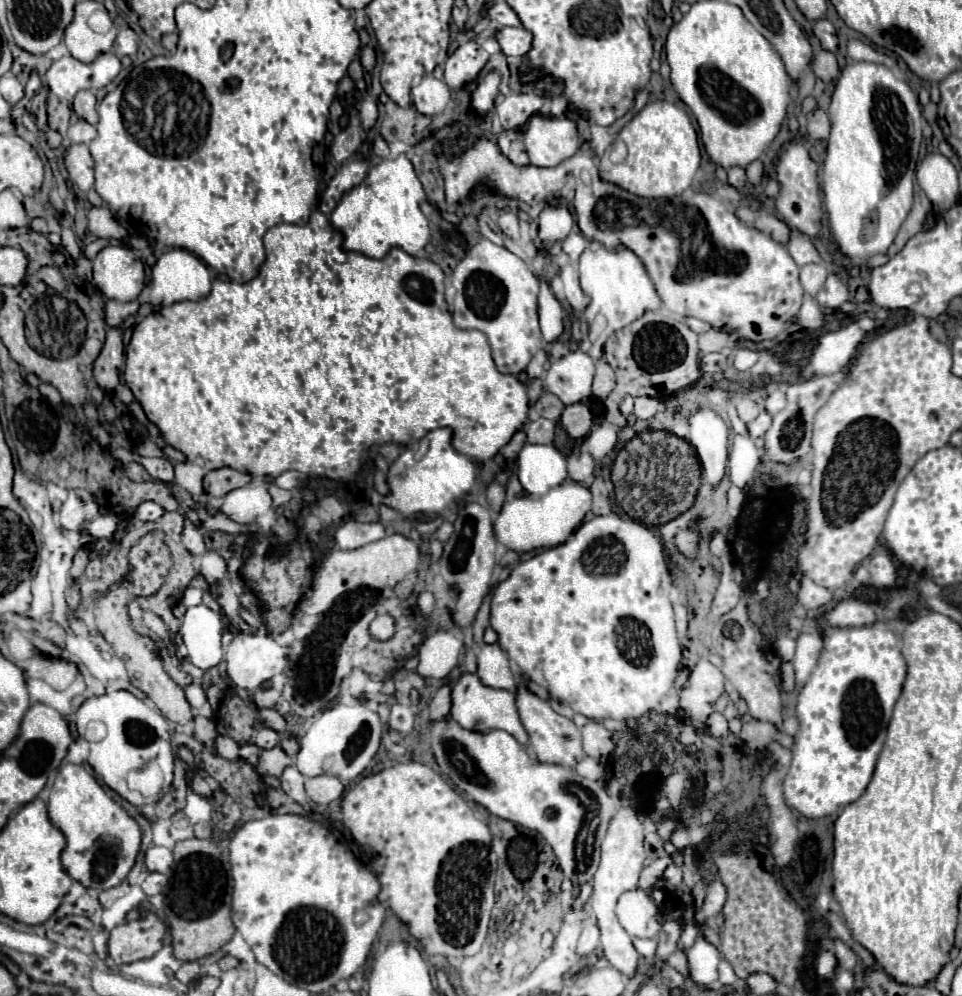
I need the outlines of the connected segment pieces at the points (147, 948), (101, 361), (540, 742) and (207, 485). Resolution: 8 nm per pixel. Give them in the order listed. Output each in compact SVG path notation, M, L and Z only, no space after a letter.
M140 912L134 924L116 926L110 932L108 954L116 964L152 958L164 946L166 934L168 926L156 912Z
M112 326L106 332L106 342L100 356L94 362L96 382L104 390L116 390L122 366L124 366L124 332L120 326Z
M518 684L518 692L516 692L516 708L522 720L522 726L528 732L530 744L536 752L536 758L540 762L552 762L552 764L564 764L564 766L576 766L576 762L580 762L584 758L582 752L582 742L580 742L580 732L574 726L572 720L560 716L558 712L552 710L552 706L538 698L534 692L528 690L526 684Z
M218 468L210 470L204 476L204 490L210 496L226 496L230 490L248 486L252 482L252 476L234 468Z

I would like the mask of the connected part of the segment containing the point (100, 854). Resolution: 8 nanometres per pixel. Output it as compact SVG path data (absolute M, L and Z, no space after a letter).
M64 764L56 774L48 800L48 816L66 836L62 866L74 880L86 888L108 890L128 876L140 852L142 830L138 822L104 792L82 764Z

